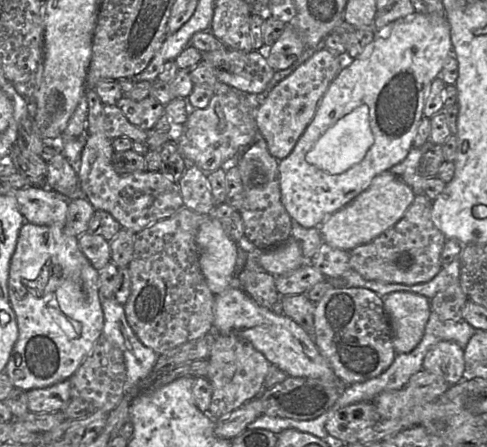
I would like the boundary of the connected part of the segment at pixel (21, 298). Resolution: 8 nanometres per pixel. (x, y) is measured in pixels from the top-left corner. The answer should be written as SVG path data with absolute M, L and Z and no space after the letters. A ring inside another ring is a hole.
M25 222L19 231L10 261L8 296L18 324L18 339L4 371L13 386L28 391L46 388L69 379L91 353L104 327L104 313L99 295L99 271L81 251L78 238L67 235L63 226ZM70 319L81 324L79 335L69 322Z

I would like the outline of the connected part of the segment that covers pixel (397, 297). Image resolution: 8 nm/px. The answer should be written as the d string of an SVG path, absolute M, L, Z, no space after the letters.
M396 291L383 298L397 353L411 352L422 340L431 313L430 299L417 293Z

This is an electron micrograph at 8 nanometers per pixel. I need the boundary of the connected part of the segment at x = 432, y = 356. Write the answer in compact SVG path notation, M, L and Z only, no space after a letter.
M440 341L427 351L423 369L441 376L451 386L463 378L466 369L464 349L456 342Z

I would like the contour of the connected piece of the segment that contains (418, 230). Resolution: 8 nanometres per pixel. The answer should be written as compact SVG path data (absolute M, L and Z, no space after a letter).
M416 195L403 217L390 229L369 243L349 251L352 270L366 280L413 285L433 279L442 268L441 252L446 236L433 224L433 200Z

